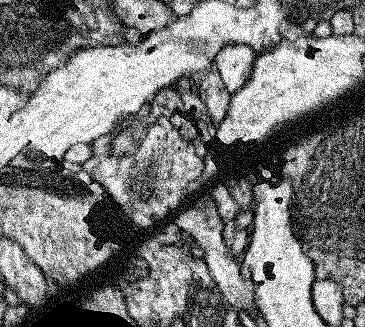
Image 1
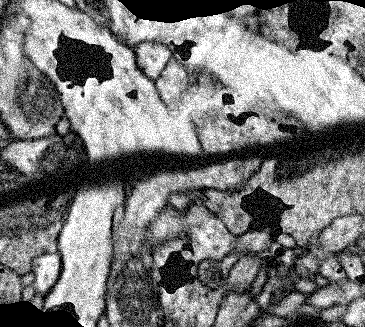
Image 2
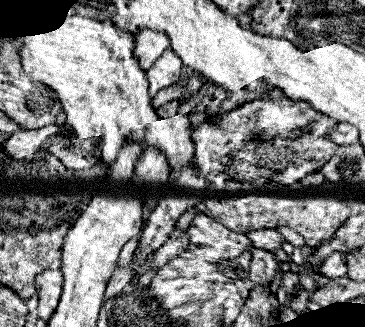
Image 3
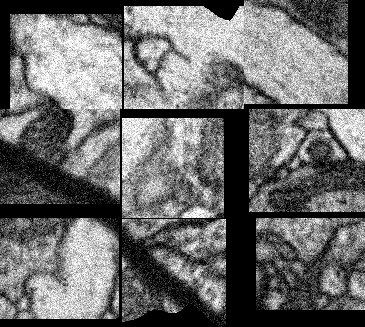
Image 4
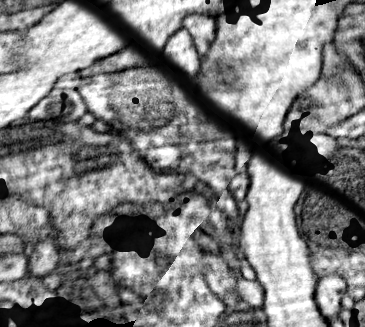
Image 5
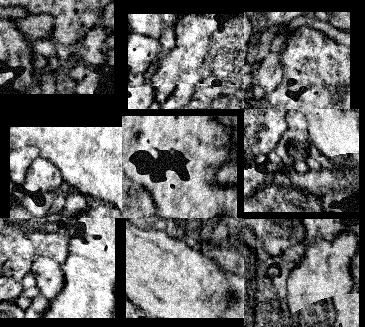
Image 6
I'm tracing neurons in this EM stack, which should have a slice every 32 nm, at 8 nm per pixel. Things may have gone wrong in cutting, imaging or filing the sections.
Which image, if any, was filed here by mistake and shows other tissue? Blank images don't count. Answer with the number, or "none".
none

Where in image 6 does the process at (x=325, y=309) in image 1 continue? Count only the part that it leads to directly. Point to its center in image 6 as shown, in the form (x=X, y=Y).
(x=47, y=271)

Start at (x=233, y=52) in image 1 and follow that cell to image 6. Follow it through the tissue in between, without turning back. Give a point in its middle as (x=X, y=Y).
(x=17, y=161)

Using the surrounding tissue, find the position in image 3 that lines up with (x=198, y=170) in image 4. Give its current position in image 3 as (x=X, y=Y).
(x=222, y=173)

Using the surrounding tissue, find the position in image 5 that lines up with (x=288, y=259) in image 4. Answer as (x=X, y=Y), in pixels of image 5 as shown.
(x=94, y=236)

